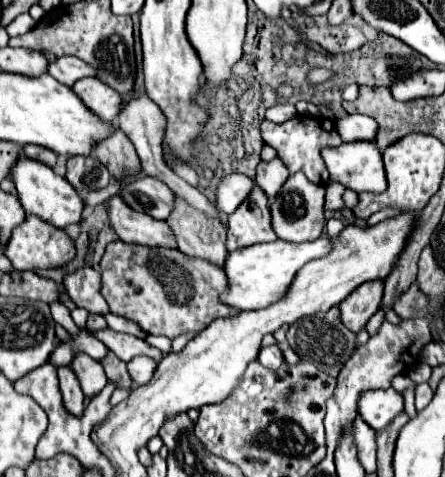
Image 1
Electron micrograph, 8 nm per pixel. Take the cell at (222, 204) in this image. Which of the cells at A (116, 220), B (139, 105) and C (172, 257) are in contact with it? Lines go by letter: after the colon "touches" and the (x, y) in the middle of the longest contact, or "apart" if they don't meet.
A: apart
B: touches (216, 207)
C: apart

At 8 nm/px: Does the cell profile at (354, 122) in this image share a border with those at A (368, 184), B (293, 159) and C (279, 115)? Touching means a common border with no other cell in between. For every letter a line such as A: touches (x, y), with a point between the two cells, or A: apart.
A: touches (358, 139)
B: touches (337, 131)
C: apart

